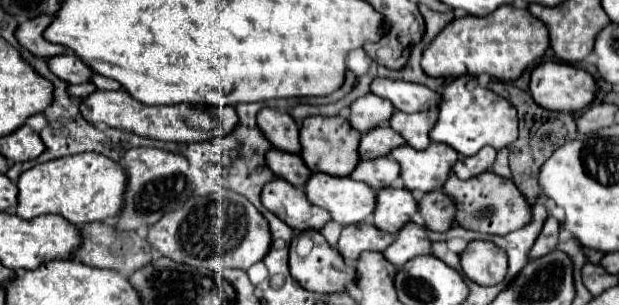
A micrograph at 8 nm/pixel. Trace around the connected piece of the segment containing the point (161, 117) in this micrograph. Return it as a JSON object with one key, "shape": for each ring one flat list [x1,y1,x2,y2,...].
{"shape":[[125,89,119,91,95,91,89,97,81,99,81,115,85,121,97,125,105,123,115,129,125,129,149,139,161,139,177,143,192,143,223,137,233,131,237,123,237,115,233,107,211,107,211,105,165,105,165,107,149,107,135,101]]}

